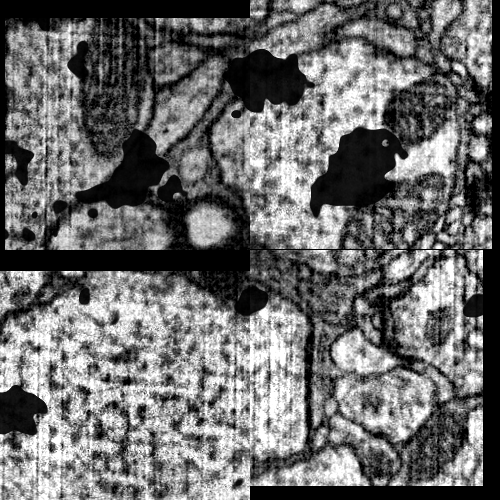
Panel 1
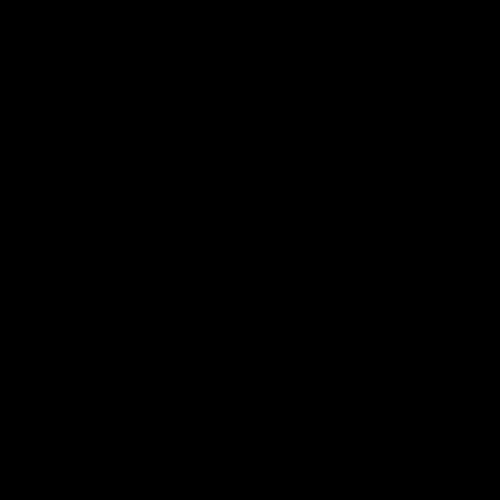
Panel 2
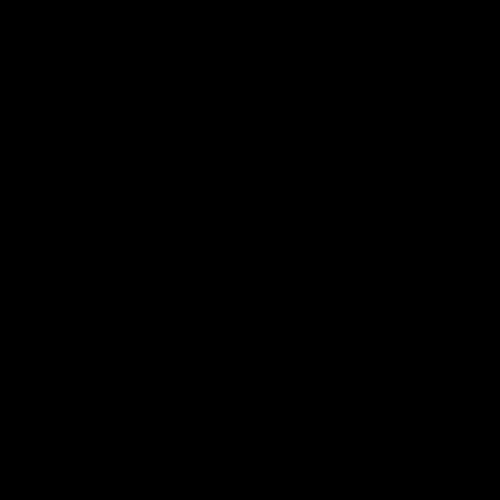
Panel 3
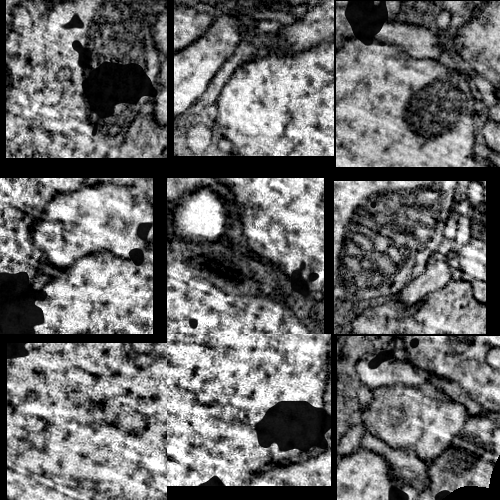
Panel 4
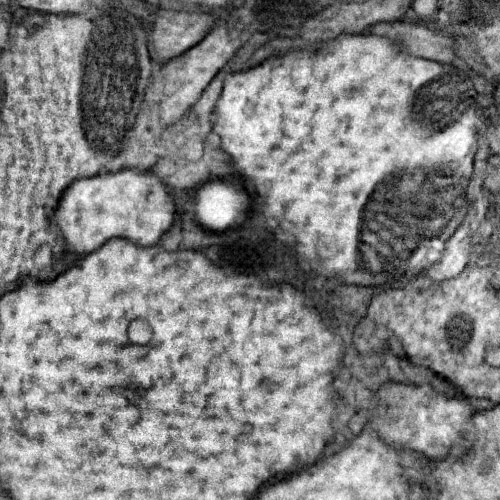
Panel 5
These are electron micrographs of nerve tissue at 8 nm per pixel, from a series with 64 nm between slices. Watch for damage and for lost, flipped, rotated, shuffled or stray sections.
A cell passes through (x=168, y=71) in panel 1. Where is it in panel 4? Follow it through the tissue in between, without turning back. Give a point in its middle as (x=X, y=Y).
(x=181, y=26)

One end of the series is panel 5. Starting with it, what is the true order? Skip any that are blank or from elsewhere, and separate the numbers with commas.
5, 4, 1

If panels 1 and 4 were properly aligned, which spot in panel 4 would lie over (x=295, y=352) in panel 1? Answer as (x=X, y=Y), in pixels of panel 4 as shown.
(x=309, y=351)

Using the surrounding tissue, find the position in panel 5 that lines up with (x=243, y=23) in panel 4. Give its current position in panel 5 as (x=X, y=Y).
(x=236, y=34)

